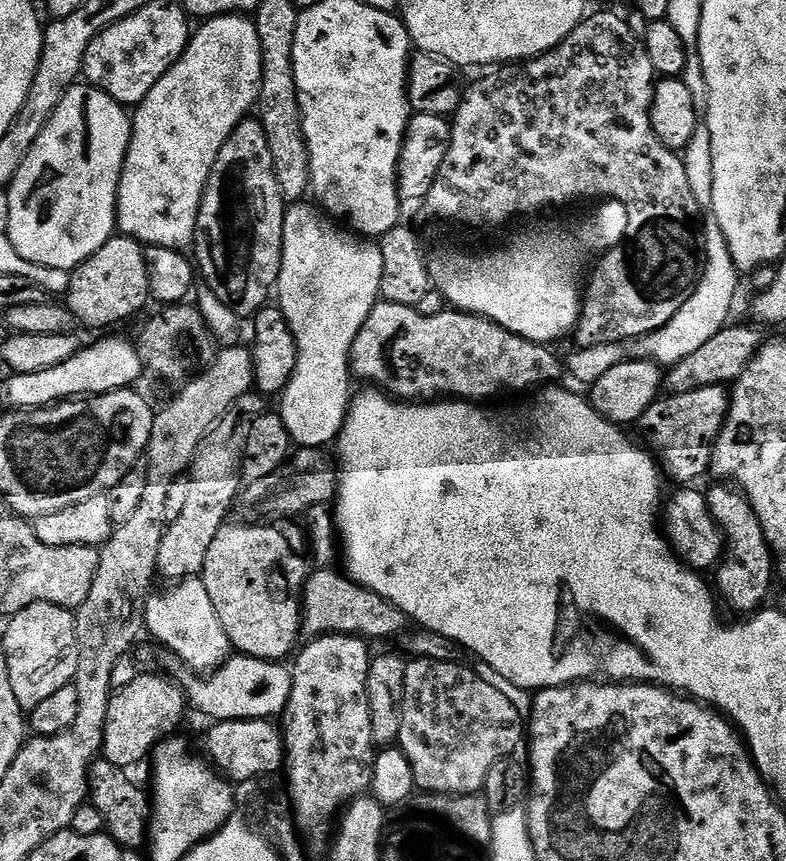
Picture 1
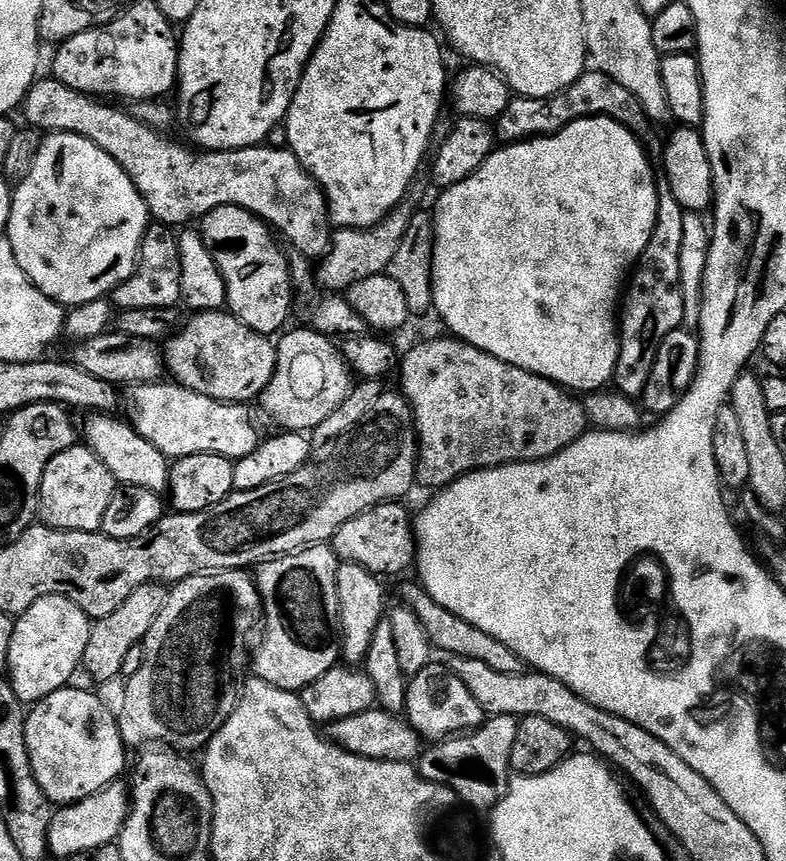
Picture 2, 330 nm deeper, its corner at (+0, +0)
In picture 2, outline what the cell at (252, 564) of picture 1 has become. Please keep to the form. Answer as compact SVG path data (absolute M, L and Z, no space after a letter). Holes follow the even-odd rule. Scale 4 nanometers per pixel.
M313 546L265 560L255 569L263 628L265 624L264 641L250 660L255 679L298 694L310 682L322 678L326 670L337 667L341 631L336 571L340 566L331 547Z

